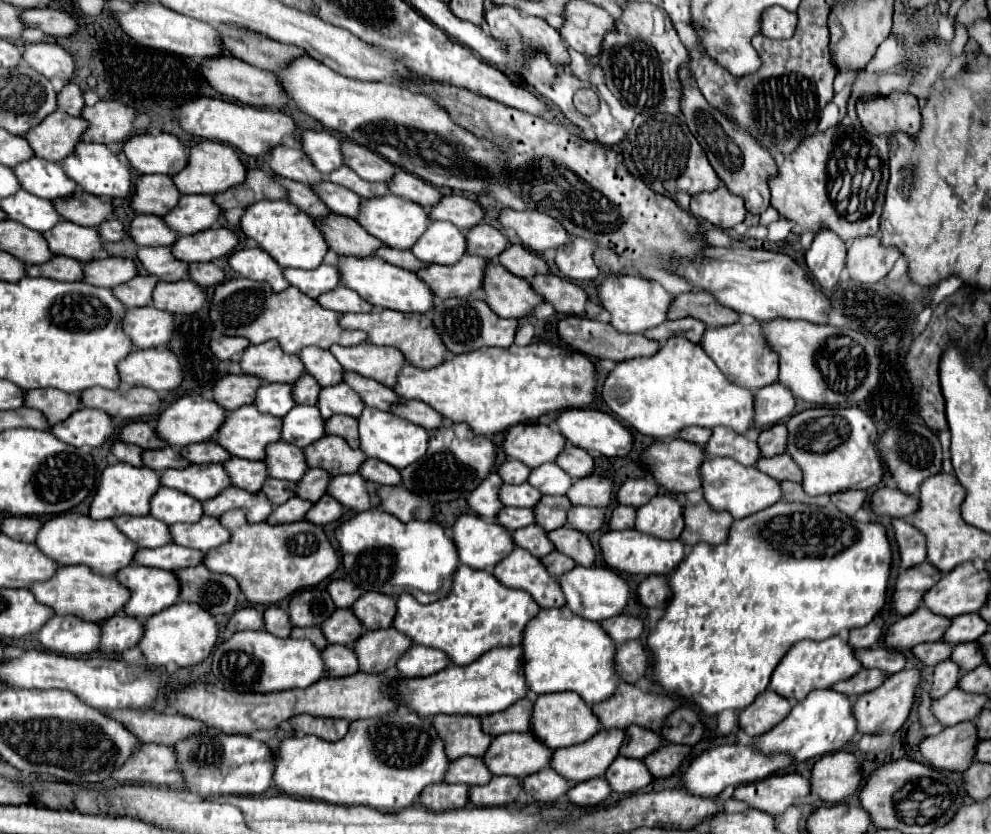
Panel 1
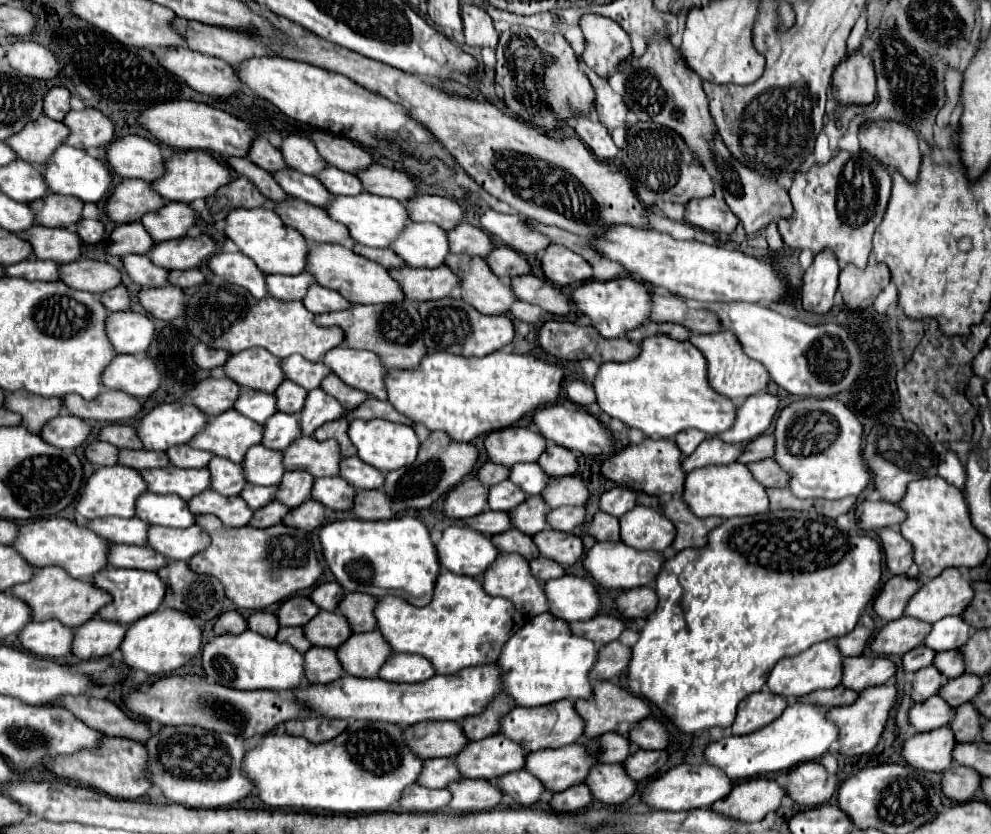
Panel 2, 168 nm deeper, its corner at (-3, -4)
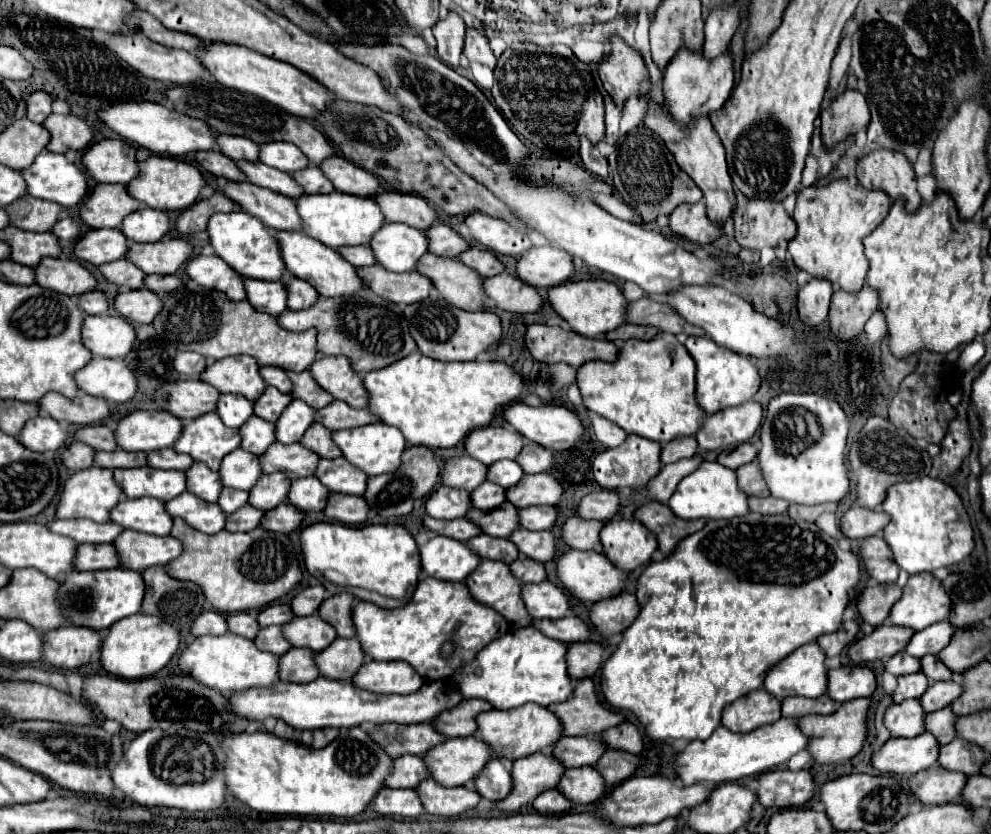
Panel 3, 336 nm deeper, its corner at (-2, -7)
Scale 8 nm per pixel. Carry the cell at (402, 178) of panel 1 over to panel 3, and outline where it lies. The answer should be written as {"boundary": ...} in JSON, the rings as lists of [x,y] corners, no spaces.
{"boundary":[[[333,156],[327,164],[321,164],[319,168],[323,168],[323,172],[331,176],[331,182],[335,184],[335,188],[345,194],[373,198],[379,192],[383,192],[381,180],[377,176],[359,168],[357,164],[353,164],[343,156]]]}

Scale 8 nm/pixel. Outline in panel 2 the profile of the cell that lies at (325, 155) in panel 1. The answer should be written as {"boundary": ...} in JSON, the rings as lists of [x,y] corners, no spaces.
{"boundary":[[[288,135],[280,145],[282,157],[290,169],[296,169],[306,175],[316,175],[324,169],[324,159],[318,155],[314,143],[304,135]]]}

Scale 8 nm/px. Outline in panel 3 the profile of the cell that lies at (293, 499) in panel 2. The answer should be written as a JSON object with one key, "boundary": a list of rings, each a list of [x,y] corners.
{"boundary":[[[283,472],[263,474],[259,484],[255,484],[255,488],[249,492],[249,504],[267,512],[269,508],[277,508],[279,504],[289,502],[289,488],[291,480]]]}

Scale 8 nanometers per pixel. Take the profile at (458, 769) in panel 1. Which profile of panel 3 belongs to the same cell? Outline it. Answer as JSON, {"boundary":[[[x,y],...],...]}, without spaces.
{"boundary":[[[401,756],[395,760],[395,776],[387,780],[387,786],[417,788],[427,778],[431,778],[431,772],[421,756]]]}

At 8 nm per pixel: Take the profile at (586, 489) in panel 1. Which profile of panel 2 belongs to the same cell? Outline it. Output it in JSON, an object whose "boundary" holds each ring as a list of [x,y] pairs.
{"boundary":[[[556,477],[552,479],[552,485],[540,493],[540,497],[544,497],[552,509],[562,505],[586,505],[588,487],[578,477]]]}

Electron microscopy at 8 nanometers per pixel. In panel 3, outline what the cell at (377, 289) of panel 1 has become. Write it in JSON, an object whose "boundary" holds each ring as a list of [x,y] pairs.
{"boundary":[[[275,232],[275,236],[281,244],[281,252],[283,252],[283,260],[287,264],[287,270],[291,274],[295,274],[297,278],[309,282],[321,296],[329,296],[329,298],[351,296],[351,294],[365,288],[357,268],[353,264],[349,264],[337,250],[325,246],[323,242],[311,238],[303,232]]]}

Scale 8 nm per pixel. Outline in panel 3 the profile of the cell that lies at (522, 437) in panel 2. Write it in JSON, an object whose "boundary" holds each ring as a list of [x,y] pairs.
{"boundary":[[[487,426],[479,428],[479,432],[471,432],[465,440],[465,450],[475,460],[491,466],[503,458],[515,460],[523,450],[523,436],[511,428]]]}

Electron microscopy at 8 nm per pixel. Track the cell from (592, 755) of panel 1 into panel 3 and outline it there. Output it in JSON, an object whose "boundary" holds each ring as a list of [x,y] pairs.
{"boundary":[[[539,752],[535,756],[525,756],[513,762],[513,778],[515,778],[515,792],[507,800],[501,800],[497,808],[505,812],[517,812],[521,806],[531,804],[535,796],[541,792],[553,790],[561,776],[565,772],[565,766],[551,756],[551,752]]]}

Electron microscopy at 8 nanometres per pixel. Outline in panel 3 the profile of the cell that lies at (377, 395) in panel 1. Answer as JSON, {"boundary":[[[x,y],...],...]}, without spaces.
{"boundary":[[[289,372],[293,384],[295,384],[295,392],[291,392],[293,398],[299,398],[299,400],[305,400],[307,404],[313,404],[313,408],[325,408],[329,406],[335,398],[323,390],[313,378],[311,378],[311,372]]]}

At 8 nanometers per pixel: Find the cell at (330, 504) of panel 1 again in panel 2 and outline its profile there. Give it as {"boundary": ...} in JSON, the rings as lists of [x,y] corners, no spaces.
{"boundary":[[[308,499],[306,505],[290,509],[288,517],[284,517],[284,525],[294,529],[304,529],[304,531],[312,531],[320,527],[322,521],[324,521],[324,505],[312,499]]]}

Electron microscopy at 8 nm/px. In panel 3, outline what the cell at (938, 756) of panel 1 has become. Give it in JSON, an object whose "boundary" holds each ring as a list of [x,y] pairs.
{"boundary":[[[931,732],[915,738],[889,738],[879,752],[873,754],[873,766],[883,774],[915,774],[937,764],[939,742]]]}

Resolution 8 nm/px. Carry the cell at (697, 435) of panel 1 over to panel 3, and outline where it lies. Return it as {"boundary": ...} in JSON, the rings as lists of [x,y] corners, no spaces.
{"boundary":[[[677,436],[675,440],[667,442],[663,446],[663,464],[671,464],[671,462],[677,462],[681,458],[689,458],[697,452],[697,440],[695,436]]]}

